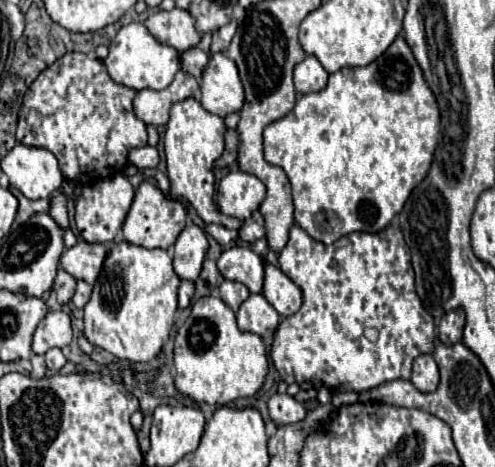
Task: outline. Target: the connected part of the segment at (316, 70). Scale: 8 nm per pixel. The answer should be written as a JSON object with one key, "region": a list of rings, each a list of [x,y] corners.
{"region":[[[307,56],[301,64],[295,66],[293,80],[295,80],[295,90],[301,94],[307,92],[319,92],[327,86],[329,74],[321,66],[321,62],[315,56]]]}

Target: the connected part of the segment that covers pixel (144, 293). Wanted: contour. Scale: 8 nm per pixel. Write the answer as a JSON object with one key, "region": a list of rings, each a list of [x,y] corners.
{"region":[[[127,242],[117,244],[109,252],[91,300],[83,308],[87,340],[119,360],[135,364],[153,362],[173,328],[179,282],[165,250],[147,250]]]}

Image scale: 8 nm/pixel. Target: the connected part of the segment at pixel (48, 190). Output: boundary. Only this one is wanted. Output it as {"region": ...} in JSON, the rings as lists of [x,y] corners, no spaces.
{"region":[[[19,142],[1,160],[1,170],[9,176],[11,186],[31,200],[49,198],[63,184],[57,158],[49,150],[29,148]]]}

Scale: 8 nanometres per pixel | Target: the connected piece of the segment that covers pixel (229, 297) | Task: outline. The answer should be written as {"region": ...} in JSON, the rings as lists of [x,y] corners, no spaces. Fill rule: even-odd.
{"region":[[[225,280],[225,282],[219,286],[219,292],[221,292],[223,302],[225,302],[233,312],[237,312],[239,306],[249,298],[249,290],[247,290],[243,284],[239,284],[239,282],[229,282],[229,280]]]}

